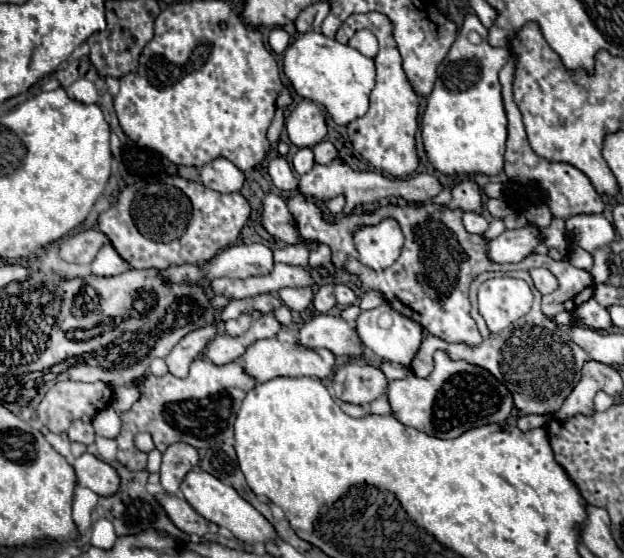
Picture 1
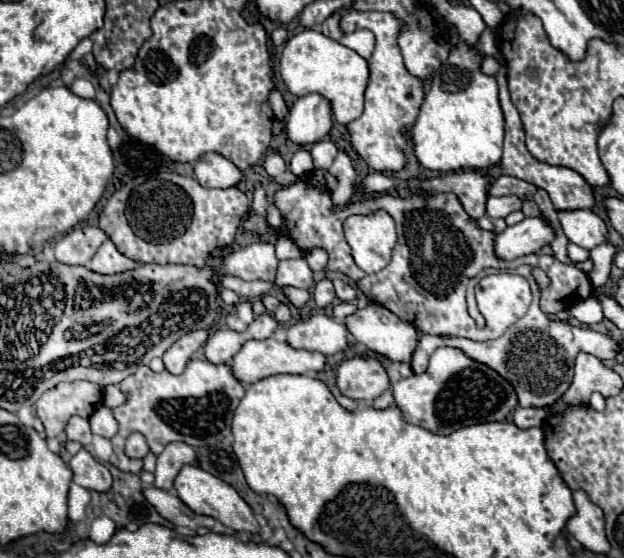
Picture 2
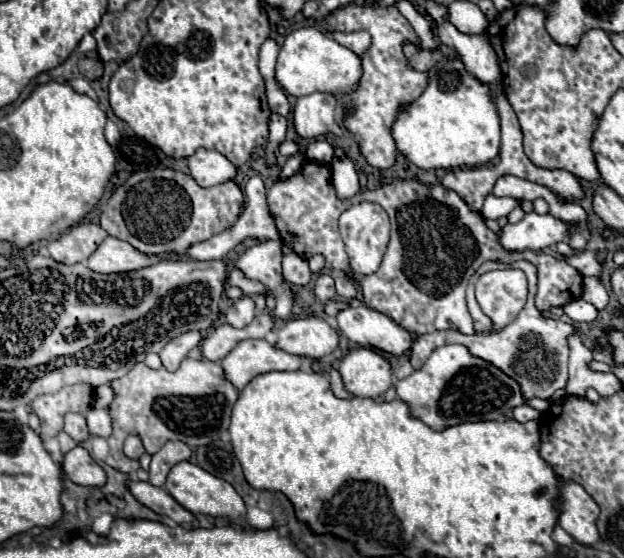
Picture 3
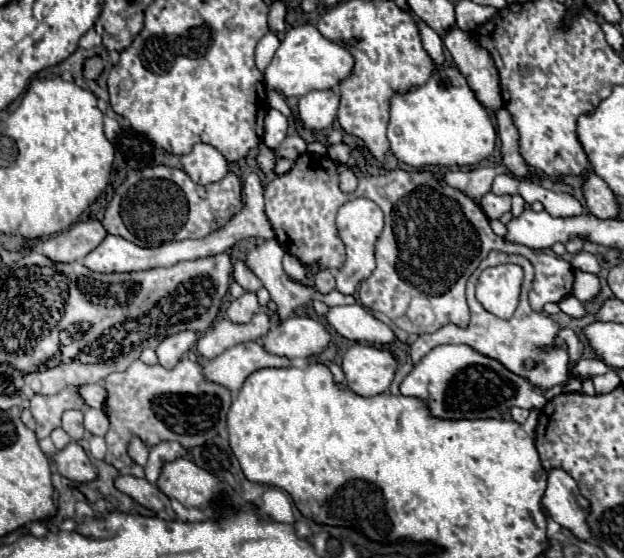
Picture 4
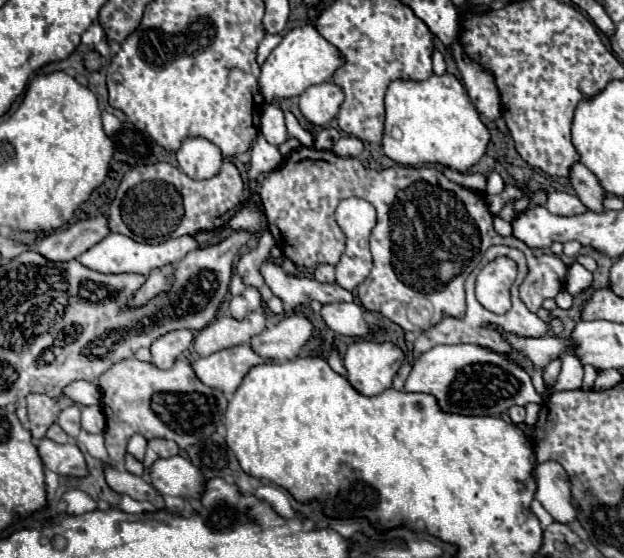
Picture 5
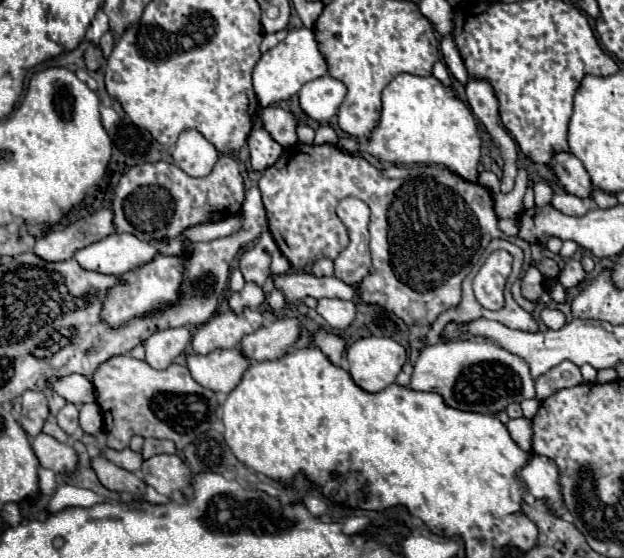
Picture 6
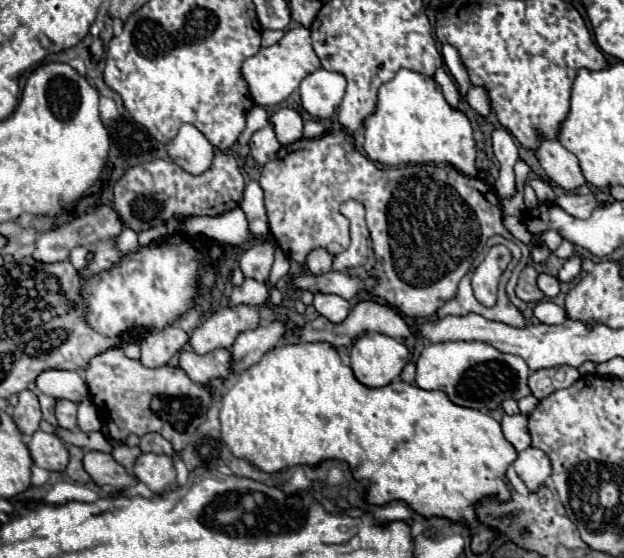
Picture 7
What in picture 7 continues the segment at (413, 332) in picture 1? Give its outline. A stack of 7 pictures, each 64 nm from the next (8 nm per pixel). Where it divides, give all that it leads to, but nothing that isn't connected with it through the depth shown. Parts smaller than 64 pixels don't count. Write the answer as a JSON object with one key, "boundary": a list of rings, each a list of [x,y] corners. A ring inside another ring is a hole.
{"boundary":[[[322,292],[314,294],[314,308],[330,322],[336,322],[336,324],[342,322],[350,312],[350,304],[344,298],[334,294],[322,294]]]}

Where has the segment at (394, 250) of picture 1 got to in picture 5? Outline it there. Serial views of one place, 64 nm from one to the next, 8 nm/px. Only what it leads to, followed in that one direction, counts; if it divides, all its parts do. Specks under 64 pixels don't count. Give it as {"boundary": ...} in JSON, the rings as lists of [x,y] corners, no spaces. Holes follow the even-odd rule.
{"boundary":[[[346,198],[336,208],[336,222],[340,224],[340,228],[346,234],[346,250],[340,256],[340,262],[336,264],[336,282],[346,290],[354,290],[370,274],[373,267],[368,238],[376,224],[376,210],[370,202],[362,200],[362,198]]]}

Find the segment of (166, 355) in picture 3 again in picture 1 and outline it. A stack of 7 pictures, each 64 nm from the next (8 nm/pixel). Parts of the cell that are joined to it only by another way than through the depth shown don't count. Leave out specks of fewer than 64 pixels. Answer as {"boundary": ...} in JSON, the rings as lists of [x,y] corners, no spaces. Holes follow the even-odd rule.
{"boundary":[[[204,326],[200,330],[194,330],[186,334],[174,348],[172,352],[164,358],[170,374],[184,378],[188,374],[190,362],[200,354],[200,350],[206,348],[206,344],[216,336],[216,326]]]}

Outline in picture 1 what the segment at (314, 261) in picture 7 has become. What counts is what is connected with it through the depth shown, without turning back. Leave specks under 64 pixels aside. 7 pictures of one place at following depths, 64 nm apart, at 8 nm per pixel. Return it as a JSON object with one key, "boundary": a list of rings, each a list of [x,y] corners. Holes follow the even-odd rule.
{"boundary":[[[322,284],[318,290],[316,290],[316,294],[314,294],[314,308],[318,310],[318,312],[328,312],[334,304],[336,304],[336,300],[334,300],[334,286],[332,284]]]}

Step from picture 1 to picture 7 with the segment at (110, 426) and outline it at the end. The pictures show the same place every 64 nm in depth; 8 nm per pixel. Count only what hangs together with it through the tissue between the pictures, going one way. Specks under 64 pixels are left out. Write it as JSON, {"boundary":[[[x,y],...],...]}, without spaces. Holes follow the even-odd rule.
{"boundary":[[[82,400],[78,404],[78,428],[82,432],[102,430],[102,420],[98,416],[98,410],[94,408],[94,404],[90,400]]]}

